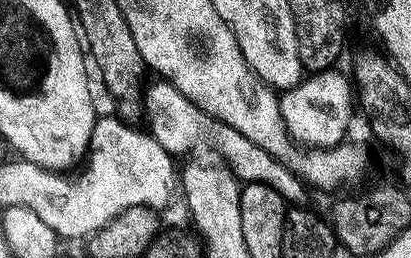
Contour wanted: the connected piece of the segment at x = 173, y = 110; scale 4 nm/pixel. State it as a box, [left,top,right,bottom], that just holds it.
[141,79,308,203]

